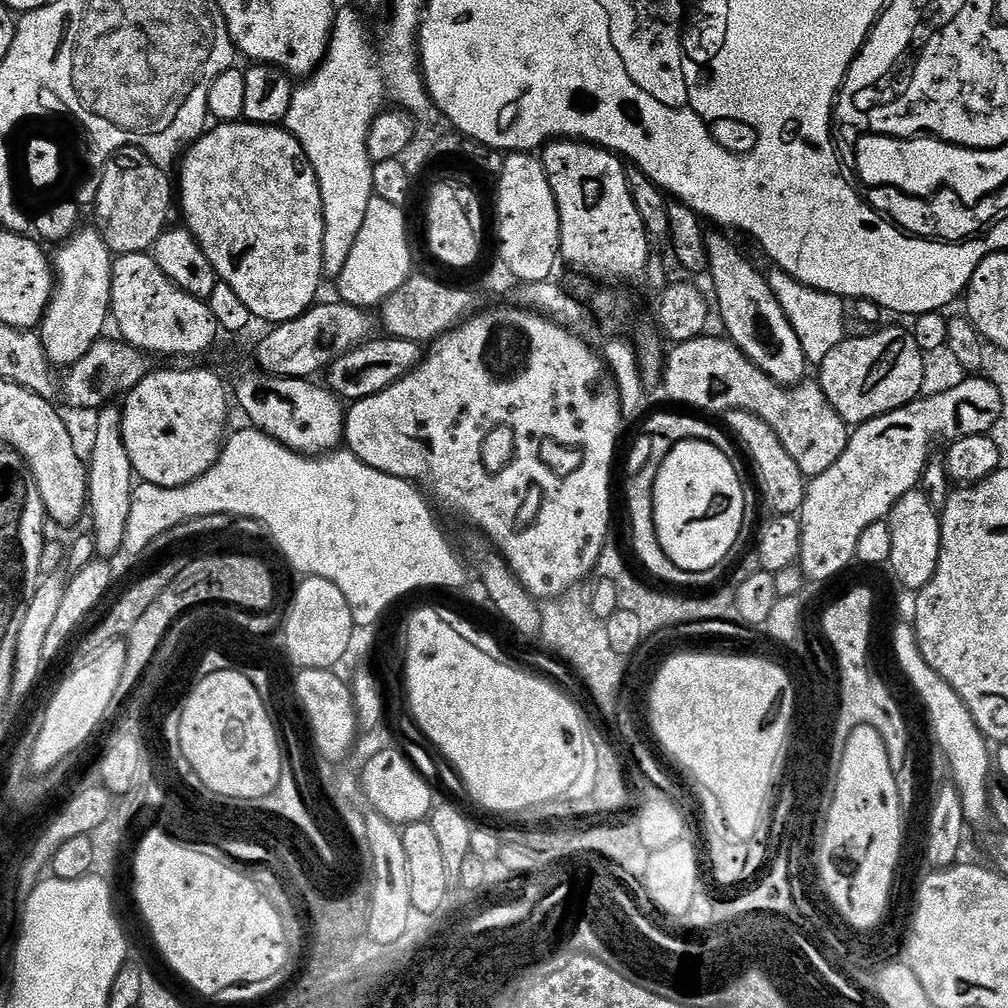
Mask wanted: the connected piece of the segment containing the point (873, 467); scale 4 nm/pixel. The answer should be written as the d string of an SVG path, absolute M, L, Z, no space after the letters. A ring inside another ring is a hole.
M968 376L962 384L940 395L921 397L908 403L906 407L880 415L862 425L857 425L849 435L846 450L825 474L813 477L805 487L803 506L798 513L800 521L799 566L807 581L824 582L846 569L857 557L857 546L866 528L887 519L892 508L908 492L915 491L921 483L922 474L932 458L934 440L942 439L952 443L958 438L973 434L991 433L995 422L1001 417L1001 390L986 376Z

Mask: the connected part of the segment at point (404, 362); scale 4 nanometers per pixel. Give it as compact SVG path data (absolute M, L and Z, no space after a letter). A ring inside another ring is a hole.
M395 338L376 339L369 339L360 347L351 348L344 356L338 357L335 364L331 365L330 371L327 373L329 376L326 384L329 389L334 390L337 397L348 402L370 398L374 394L386 390L394 382L398 382L406 373L412 372L417 364L421 363L421 345Z

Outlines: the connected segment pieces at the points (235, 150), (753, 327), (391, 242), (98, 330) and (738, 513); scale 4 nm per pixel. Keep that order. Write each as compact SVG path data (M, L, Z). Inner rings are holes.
M220 122L212 127L191 141L178 164L178 208L184 211L183 223L210 258L217 277L246 302L253 317L269 320L272 326L284 324L317 303L320 280L325 279L324 203L314 166L283 127L247 122Z
M724 236L707 237L708 270L712 276L712 288L716 291L714 304L720 307L720 320L724 323L723 331L727 339L736 344L774 382L785 386L795 386L805 379L810 371L802 342L794 334L794 326L782 314L774 290L770 290L767 275L759 272L730 241ZM728 331L728 332L727 332Z
M373 194L366 208L365 221L358 232L354 247L346 258L339 275L337 296L343 303L369 309L383 303L394 291L408 281L412 275L412 254L406 236L406 212L404 208L391 205L386 198Z
M81 227L69 240L59 245L54 252L54 291L52 301L44 312L44 319L38 329L44 354L57 369L67 370L76 364L94 346L96 340L105 335L104 323L109 323L112 307L112 261L114 253L95 227Z
M684 438L673 443L662 470L658 470L654 514L662 550L678 567L691 572L720 568L732 547L740 544L740 534L746 528L742 482L735 463L722 450L701 440Z

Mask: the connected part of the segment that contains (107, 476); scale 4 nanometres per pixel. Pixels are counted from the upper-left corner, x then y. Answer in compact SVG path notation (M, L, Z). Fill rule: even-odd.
M114 404L105 405L98 411L97 441L92 458L88 463L88 518L92 520L97 555L112 558L123 549L126 522L129 521L130 502L136 475L126 452L121 432L122 410Z

